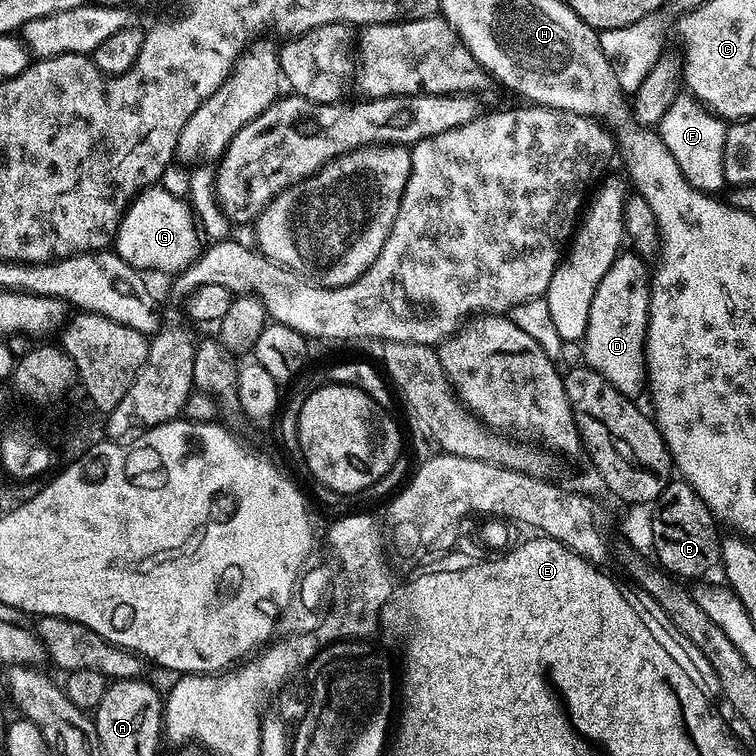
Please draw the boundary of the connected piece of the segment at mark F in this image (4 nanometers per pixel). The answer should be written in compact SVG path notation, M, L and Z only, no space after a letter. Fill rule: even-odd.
M673 99L672 105L666 110L666 114L660 117L658 136L664 145L674 154L674 162L678 162L681 174L699 192L716 194L716 191L726 180L726 168L724 172L724 147L728 144L728 132L725 121L713 116L699 100Z

